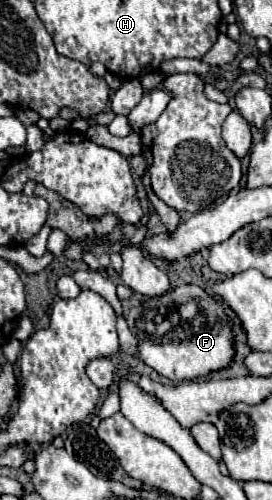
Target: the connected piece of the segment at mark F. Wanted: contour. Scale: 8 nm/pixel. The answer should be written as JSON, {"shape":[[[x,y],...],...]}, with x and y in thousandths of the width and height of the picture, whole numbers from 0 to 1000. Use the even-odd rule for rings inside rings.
{"shape":[[[669,568],[603,592],[515,592],[515,604],[471,620],[463,644],[515,684],[515,720],[632,764],[721,760],[772,744],[824,740],[860,724],[853,640],[831,632],[824,608],[728,572]],[[699,600],[721,600],[743,620],[713,636],[676,636],[669,616]]]}

